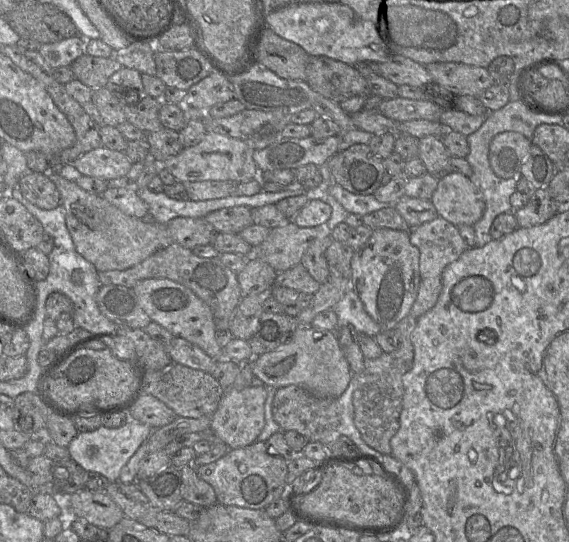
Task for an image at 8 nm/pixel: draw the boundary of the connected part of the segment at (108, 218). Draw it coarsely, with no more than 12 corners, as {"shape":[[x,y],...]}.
{"shape":[[74,180],[55,183],[76,250],[125,270],[173,243],[167,224],[126,214]]}

